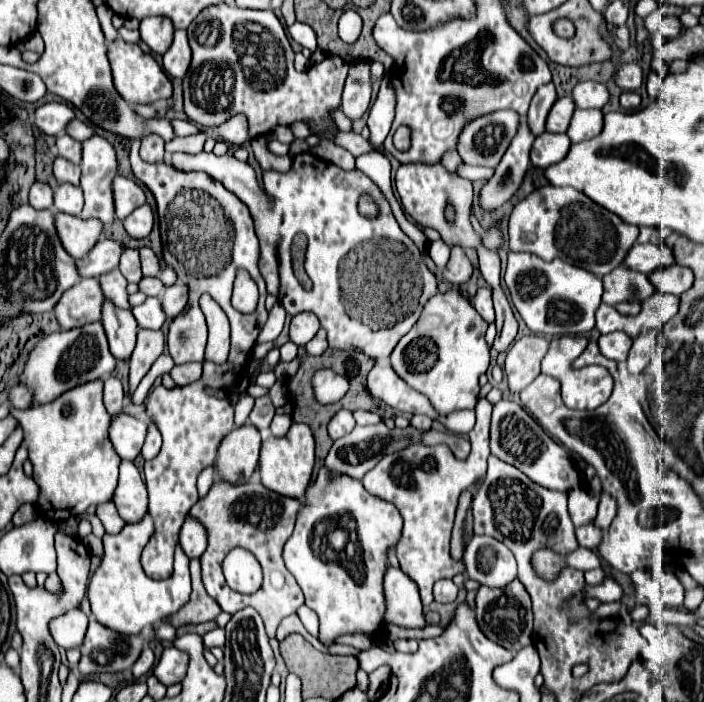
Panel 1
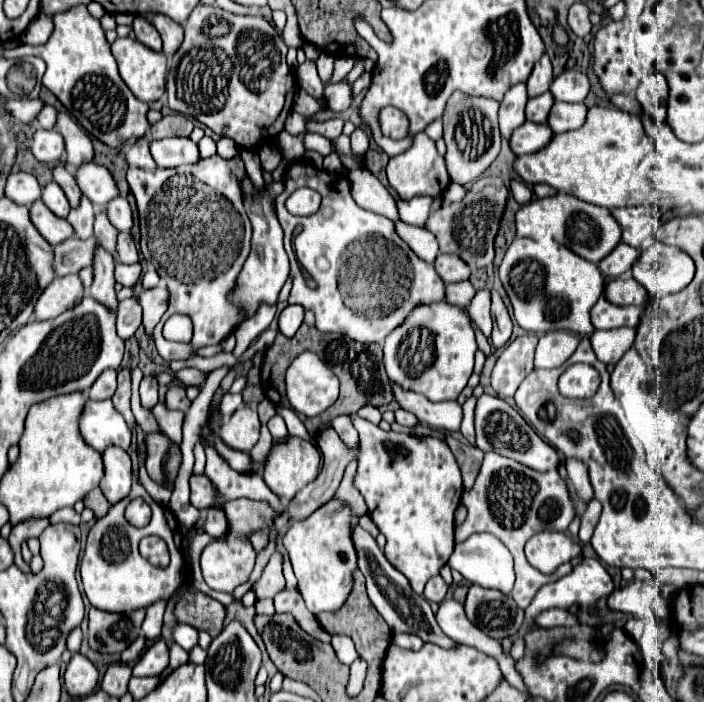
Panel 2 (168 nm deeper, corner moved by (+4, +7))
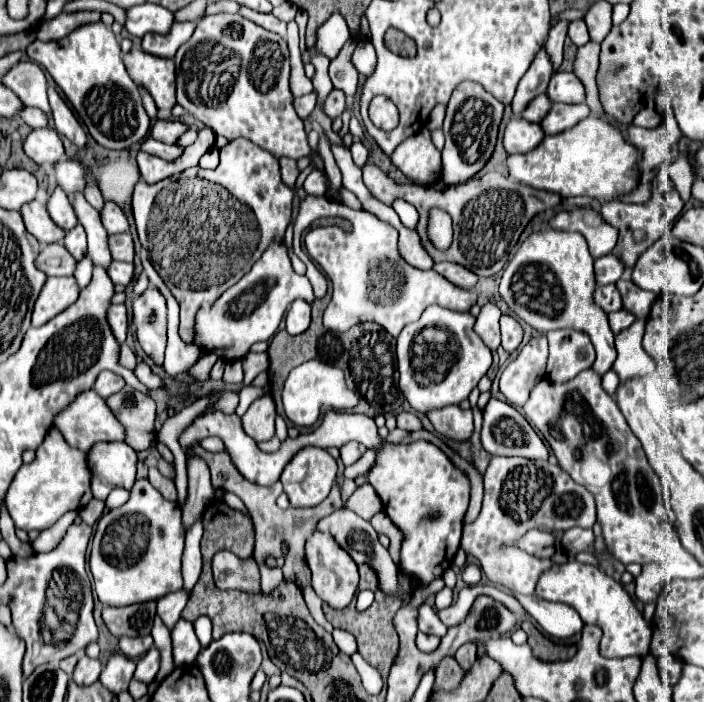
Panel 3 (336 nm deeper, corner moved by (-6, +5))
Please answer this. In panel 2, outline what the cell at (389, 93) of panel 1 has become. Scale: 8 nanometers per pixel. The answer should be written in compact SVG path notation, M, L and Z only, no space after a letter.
M354 130L352 132L352 136L350 136L350 140L352 140L352 152L358 156L362 156L366 150L368 150L368 136L366 136L366 132L364 130Z

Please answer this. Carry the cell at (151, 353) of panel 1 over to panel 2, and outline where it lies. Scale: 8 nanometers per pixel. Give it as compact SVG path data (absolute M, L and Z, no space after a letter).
M122 368L118 372L118 388L112 396L112 402L114 402L114 408L124 416L128 426L134 428L134 416L130 410L130 374L128 374L128 368Z

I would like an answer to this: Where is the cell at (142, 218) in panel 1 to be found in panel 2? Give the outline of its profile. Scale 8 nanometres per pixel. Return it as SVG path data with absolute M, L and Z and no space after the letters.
M114 198L106 204L106 212L108 212L108 220L116 230L128 230L132 228L132 208L126 202L126 198Z

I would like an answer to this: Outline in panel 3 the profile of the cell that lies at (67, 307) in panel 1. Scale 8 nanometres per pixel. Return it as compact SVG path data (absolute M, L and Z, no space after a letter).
M48 278L34 306L32 326L42 326L64 312L64 308L76 302L76 296L80 296L76 278Z

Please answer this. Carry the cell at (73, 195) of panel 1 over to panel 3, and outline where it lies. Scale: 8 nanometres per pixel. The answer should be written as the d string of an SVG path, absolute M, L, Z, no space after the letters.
M58 186L48 202L48 212L50 212L50 218L64 230L70 230L78 224L78 218L74 214L74 208L68 200L68 196L62 192L62 188Z

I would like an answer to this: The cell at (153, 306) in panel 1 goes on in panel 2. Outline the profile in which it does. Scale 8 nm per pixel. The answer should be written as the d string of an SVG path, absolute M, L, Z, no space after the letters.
M136 298L122 300L118 304L118 316L116 316L116 332L122 340L130 338L136 328L142 324L142 310L138 306Z

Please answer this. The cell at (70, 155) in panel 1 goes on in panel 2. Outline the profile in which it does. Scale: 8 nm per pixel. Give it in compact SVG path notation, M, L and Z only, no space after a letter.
M36 130L30 138L30 150L40 162L58 162L64 158L64 142L56 130Z

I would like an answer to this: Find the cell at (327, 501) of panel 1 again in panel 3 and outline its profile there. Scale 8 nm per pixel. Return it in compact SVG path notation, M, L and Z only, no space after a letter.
M314 532L308 538L306 544L306 562L308 568L312 572L312 588L314 592L332 608L346 608L358 588L358 566L352 560L352 556L348 556L348 552L344 552L336 540L332 540L332 536L328 536L328 532Z

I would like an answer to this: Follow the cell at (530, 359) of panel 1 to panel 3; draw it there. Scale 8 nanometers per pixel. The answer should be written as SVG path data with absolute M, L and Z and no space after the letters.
M534 336L518 352L518 356L504 368L500 376L500 392L512 406L520 408L528 400L532 388L544 378L546 358L548 358L546 336Z

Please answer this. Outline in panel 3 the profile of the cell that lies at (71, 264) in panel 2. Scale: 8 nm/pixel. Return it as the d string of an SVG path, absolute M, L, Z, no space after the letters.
M48 244L36 258L36 266L48 276L72 276L76 264L72 254L64 250L64 244Z

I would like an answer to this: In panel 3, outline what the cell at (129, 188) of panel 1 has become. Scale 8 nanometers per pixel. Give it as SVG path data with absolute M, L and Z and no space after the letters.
M60 160L56 164L56 182L64 188L68 196L74 192L84 190L84 172L90 172L82 164L76 164L74 160Z

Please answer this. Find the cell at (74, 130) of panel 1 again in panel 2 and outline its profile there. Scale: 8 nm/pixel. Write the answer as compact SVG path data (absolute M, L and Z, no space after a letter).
M44 106L40 112L38 112L38 116L36 116L36 120L34 120L40 128L44 128L44 130L50 130L50 128L54 128L54 122L56 122L56 108L54 106Z

